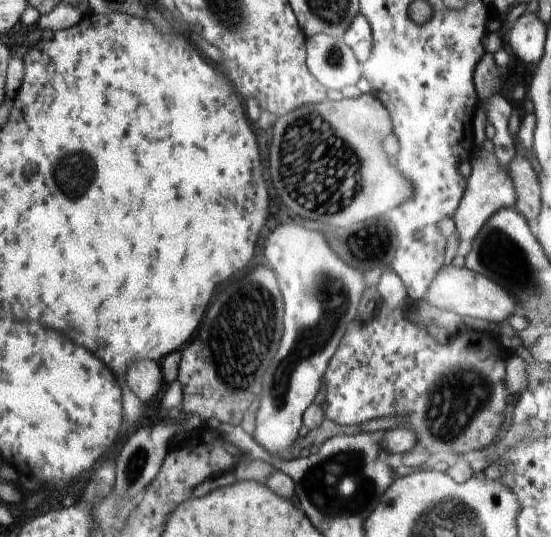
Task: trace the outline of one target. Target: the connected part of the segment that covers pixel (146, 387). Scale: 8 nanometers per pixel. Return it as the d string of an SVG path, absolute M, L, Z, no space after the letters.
M139 360L131 372L127 372L127 384L131 392L143 403L161 394L163 388L162 368L152 360Z

